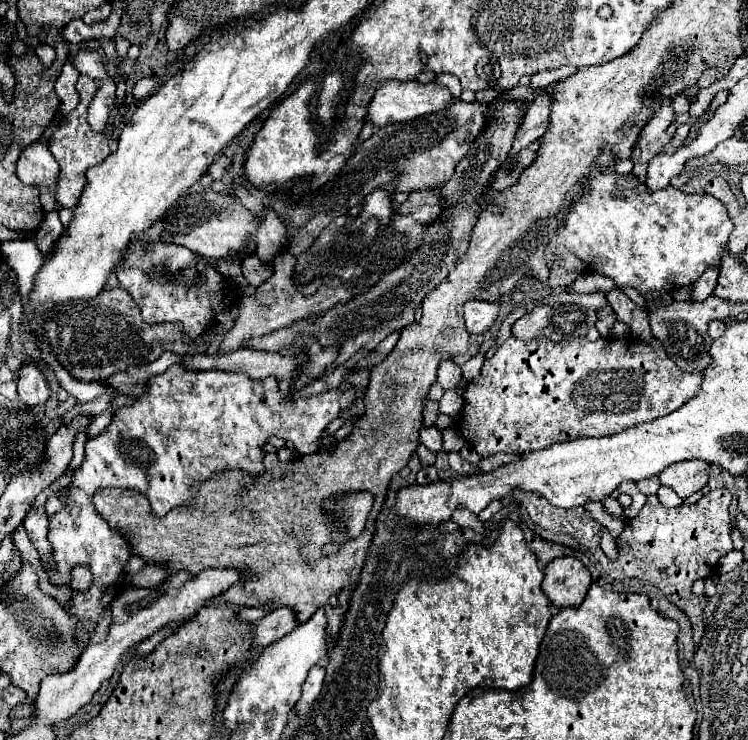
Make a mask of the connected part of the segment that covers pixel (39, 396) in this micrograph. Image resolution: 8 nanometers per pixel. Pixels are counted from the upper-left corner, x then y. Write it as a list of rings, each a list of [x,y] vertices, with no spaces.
[[[28,363],[18,371],[18,395],[30,407],[44,405],[48,401],[48,381],[38,365]]]

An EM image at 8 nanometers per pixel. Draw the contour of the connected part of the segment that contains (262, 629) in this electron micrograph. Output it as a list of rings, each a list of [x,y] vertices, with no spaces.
[[[280,607],[254,623],[254,645],[256,647],[266,647],[272,641],[278,641],[280,637],[288,635],[292,629],[298,627],[296,615],[290,607]]]

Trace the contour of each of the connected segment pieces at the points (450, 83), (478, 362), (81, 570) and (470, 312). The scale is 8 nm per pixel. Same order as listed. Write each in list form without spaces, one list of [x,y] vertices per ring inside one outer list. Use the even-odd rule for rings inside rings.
[[[449,73],[438,74],[438,77],[436,77],[436,83],[440,83],[440,85],[444,85],[444,87],[448,87],[448,89],[450,89],[450,93],[452,93],[452,97],[460,97],[460,93],[462,93],[460,79],[458,79],[456,75]]]
[[[474,355],[474,357],[470,357],[470,359],[462,365],[462,373],[464,373],[464,377],[466,377],[468,381],[476,379],[476,377],[480,375],[480,367],[482,367],[482,363],[484,363],[484,355]]]
[[[76,567],[74,569],[74,573],[72,573],[72,589],[74,591],[86,591],[88,587],[90,587],[90,583],[92,583],[92,573],[90,573],[90,569],[88,567]]]
[[[468,301],[464,303],[464,321],[466,321],[466,331],[470,335],[482,335],[486,333],[496,317],[500,313],[500,301],[490,303],[490,301]]]

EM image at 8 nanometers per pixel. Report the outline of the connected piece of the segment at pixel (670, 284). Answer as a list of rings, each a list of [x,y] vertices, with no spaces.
[[[596,169],[588,181],[588,193],[570,209],[558,235],[546,247],[546,261],[552,263],[556,251],[570,251],[582,259],[588,271],[612,277],[618,287],[634,287],[640,295],[658,289],[670,293],[678,287],[696,283],[698,277],[712,265],[720,265],[722,249],[732,233],[732,221],[726,207],[710,195],[686,195],[668,185],[662,191],[648,191],[636,177],[622,177],[614,169]]]

